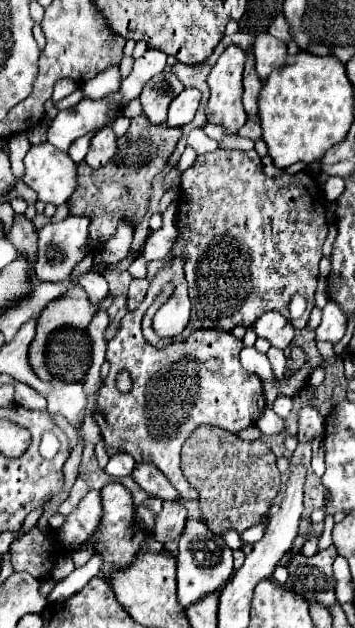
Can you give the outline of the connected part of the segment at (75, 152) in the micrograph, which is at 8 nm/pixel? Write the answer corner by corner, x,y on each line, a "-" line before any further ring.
89,132
87,136
83,136
83,138
79,138
79,140
75,140
75,142
71,144
71,148
69,148
69,156
71,156
77,164
85,158
85,154
87,154
87,150
89,150
89,140
91,140
93,134
95,134
95,132

